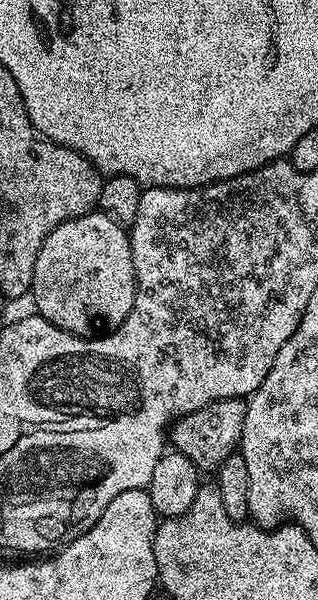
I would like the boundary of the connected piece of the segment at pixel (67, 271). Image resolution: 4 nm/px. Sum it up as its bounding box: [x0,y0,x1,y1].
[29,212,135,336]

